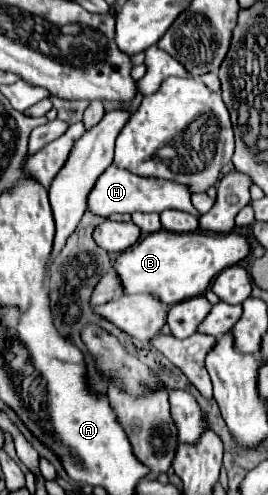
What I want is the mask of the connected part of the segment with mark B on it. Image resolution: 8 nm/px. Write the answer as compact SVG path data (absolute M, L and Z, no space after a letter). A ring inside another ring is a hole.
M156 231L120 253L112 265L124 293L150 293L164 305L174 305L184 299L196 297L208 289L212 279L226 267L236 265L248 255L248 241L238 233L212 235L212 233L170 233Z

